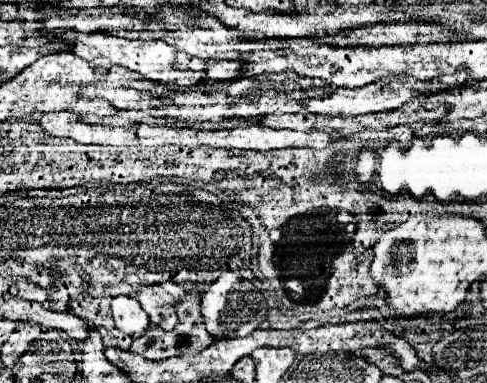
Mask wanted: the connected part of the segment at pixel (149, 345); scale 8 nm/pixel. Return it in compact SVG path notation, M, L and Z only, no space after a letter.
M188 293L184 297L184 301L180 303L180 323L176 325L176 329L172 329L170 333L166 333L164 329L152 327L150 333L142 335L140 339L134 339L130 345L132 353L142 355L148 361L162 361L168 357L180 357L180 355L192 355L192 353L200 353L202 349L206 349L210 343L214 343L214 337L210 337L206 333L206 327L202 325L202 315L198 309L198 295Z

